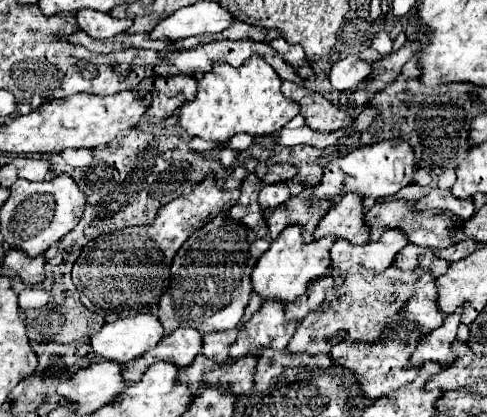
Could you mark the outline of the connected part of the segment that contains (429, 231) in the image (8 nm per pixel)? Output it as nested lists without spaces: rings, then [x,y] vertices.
[[[382,201],[376,203],[364,217],[364,223],[370,225],[370,239],[368,241],[378,241],[386,229],[398,229],[406,233],[408,241],[418,245],[418,247],[430,247],[430,249],[444,249],[452,245],[452,237],[456,233],[456,219],[442,213],[442,215],[430,215],[430,213],[418,213],[414,211],[408,201]]]

